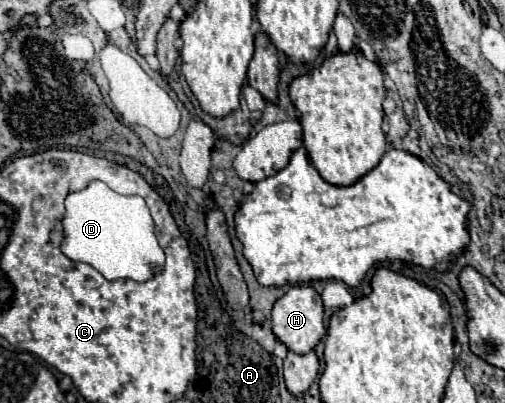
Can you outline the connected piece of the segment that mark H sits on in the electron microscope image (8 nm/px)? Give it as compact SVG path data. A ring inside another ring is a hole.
M308 284L290 286L290 290L274 302L274 308L272 308L272 330L274 330L276 338L282 344L288 346L288 350L292 350L296 354L310 352L320 342L320 338L326 334L326 328L324 328L324 306L322 306L320 294Z

